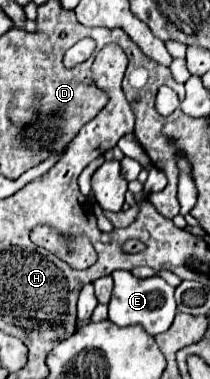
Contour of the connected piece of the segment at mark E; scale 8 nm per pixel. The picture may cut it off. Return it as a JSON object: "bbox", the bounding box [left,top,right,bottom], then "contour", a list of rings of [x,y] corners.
{"bbox":[108,270,176,335],"contour":[[[116,270],[112,273],[114,291],[108,303],[108,319],[118,327],[128,325],[142,325],[146,333],[160,335],[170,329],[174,315],[176,315],[176,301],[174,301],[174,287],[170,287],[162,277],[154,275],[148,279],[138,279],[130,271]]]}

